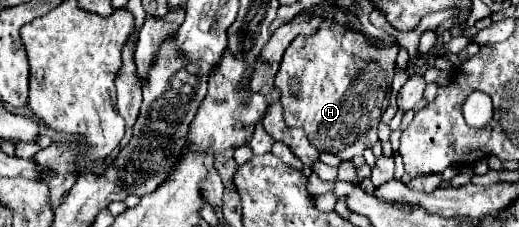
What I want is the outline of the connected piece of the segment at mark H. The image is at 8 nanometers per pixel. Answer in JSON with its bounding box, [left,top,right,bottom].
[275,20,399,160]

